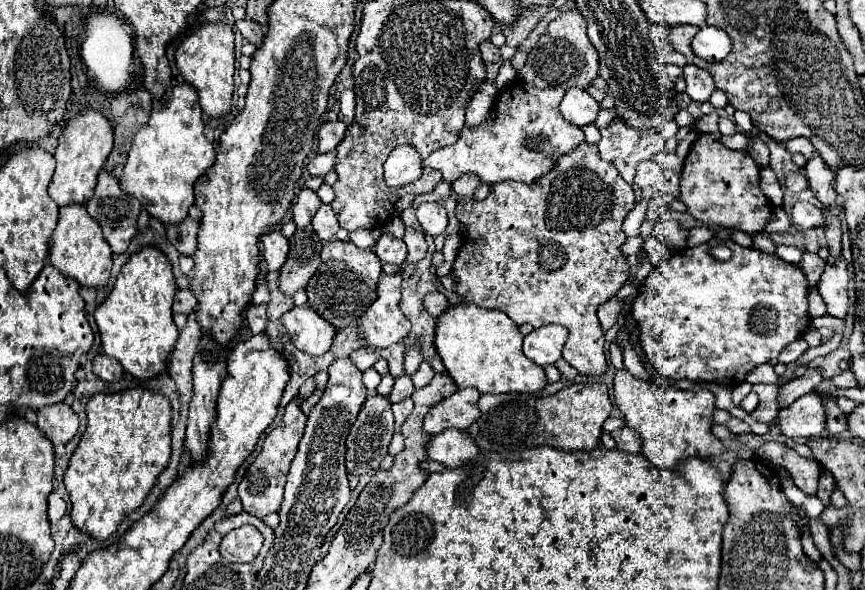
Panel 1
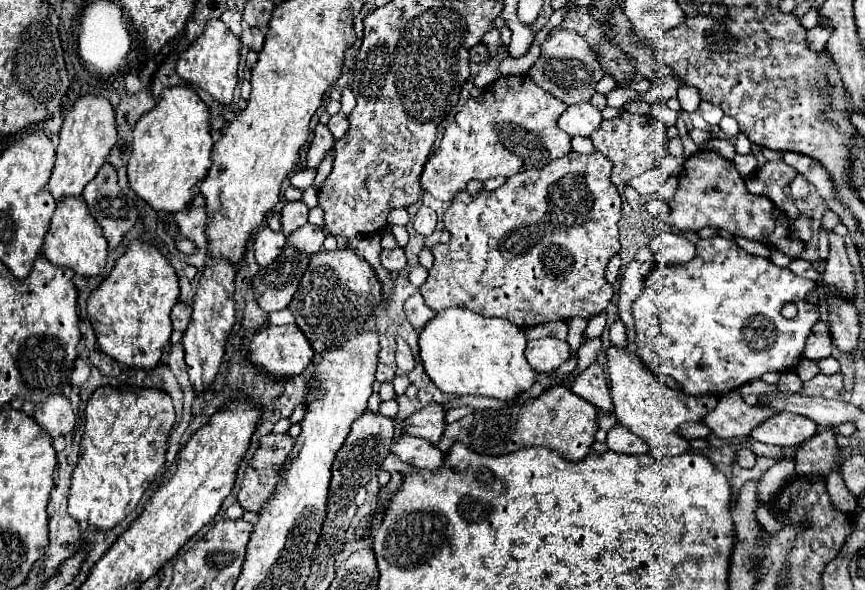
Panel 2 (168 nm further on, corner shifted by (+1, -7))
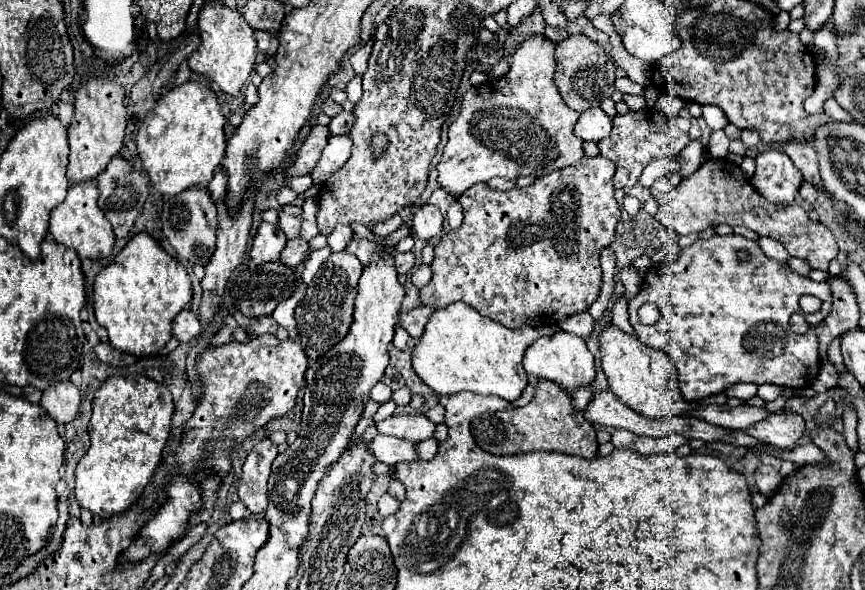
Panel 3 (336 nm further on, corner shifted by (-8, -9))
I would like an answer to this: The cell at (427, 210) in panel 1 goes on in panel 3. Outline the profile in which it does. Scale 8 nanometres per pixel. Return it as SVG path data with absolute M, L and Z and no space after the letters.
M424 204L416 210L412 226L414 226L414 234L422 240L432 240L436 236L440 236L442 232L442 212L440 208L432 206L432 204Z

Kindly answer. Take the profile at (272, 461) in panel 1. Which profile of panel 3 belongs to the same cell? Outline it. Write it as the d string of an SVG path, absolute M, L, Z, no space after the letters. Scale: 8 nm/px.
M264 438L260 440L248 454L242 466L242 478L238 486L238 496L246 504L246 508L254 514L262 514L268 506L268 478L270 466L278 454L278 446Z

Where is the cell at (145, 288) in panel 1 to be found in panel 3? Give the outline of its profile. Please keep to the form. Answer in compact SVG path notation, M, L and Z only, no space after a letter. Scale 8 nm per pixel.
M146 232L136 234L94 282L94 314L108 330L110 344L132 356L152 356L172 338L174 316L190 302L192 286L186 268L164 252Z

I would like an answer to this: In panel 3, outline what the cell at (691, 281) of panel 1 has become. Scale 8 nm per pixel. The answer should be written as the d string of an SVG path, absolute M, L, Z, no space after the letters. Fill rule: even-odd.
M716 234L710 240L696 240L692 246L684 248L674 262L652 266L644 276L640 292L630 300L628 314L630 314L630 324L634 326L642 344L654 350L662 350L672 360L678 374L680 392L688 402L692 402L712 394L720 394L738 382L754 382L754 384L772 382L788 388L806 388L810 384L810 374L814 382L820 370L818 340L814 330L828 316L830 306L832 306L830 284L814 282L808 276L800 276L792 272L788 266L770 260L768 256L764 256L764 252L756 242L750 242L736 234L728 234L728 236ZM740 250L748 252L748 260L738 258ZM804 294L812 294L820 298L822 308L816 314L804 314L808 322L808 332L796 336L790 332L788 320L794 312L802 312L798 300ZM646 302L654 302L662 314L660 320L652 326L642 324L638 318L638 308ZM758 324L766 324L766 330L754 330ZM770 326L778 328L780 332L776 330L770 332Z

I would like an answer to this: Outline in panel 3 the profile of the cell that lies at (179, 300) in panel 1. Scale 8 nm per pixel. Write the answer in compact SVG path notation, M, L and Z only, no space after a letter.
M184 308L174 320L174 336L180 342L190 342L198 334L200 334L200 322L196 314L190 308Z

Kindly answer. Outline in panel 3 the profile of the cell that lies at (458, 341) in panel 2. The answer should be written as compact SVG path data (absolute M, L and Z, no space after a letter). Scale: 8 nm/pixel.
M454 302L446 308L440 308L436 310L426 328L424 328L424 334L420 338L420 342L414 346L414 352L412 352L412 366L416 370L416 374L438 394L438 396L448 396L448 394L456 394L456 392L474 392L474 394L494 394L494 396L500 396L504 400L518 400L522 390L526 388L528 384L528 374L526 370L522 368L522 358L524 358L524 352L526 348L538 340L540 336L546 336L546 334L554 334L556 332L556 326L554 328L530 328L530 326L524 326L520 330L510 330L494 320L490 320L488 316L482 316L480 312L476 312L474 308L470 308L468 304L464 302Z

